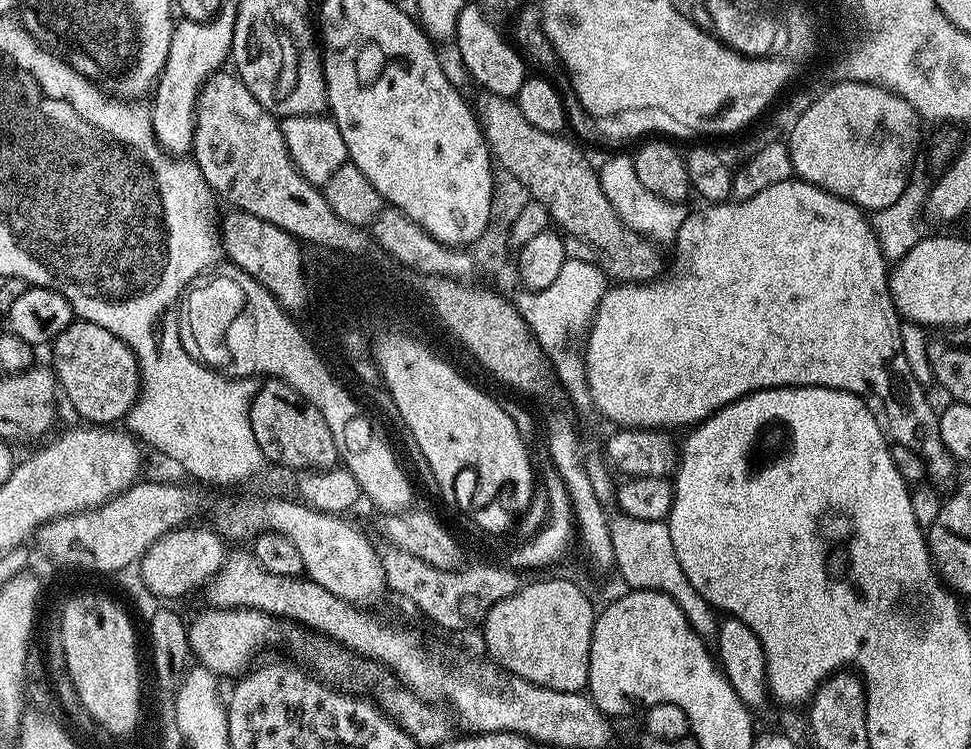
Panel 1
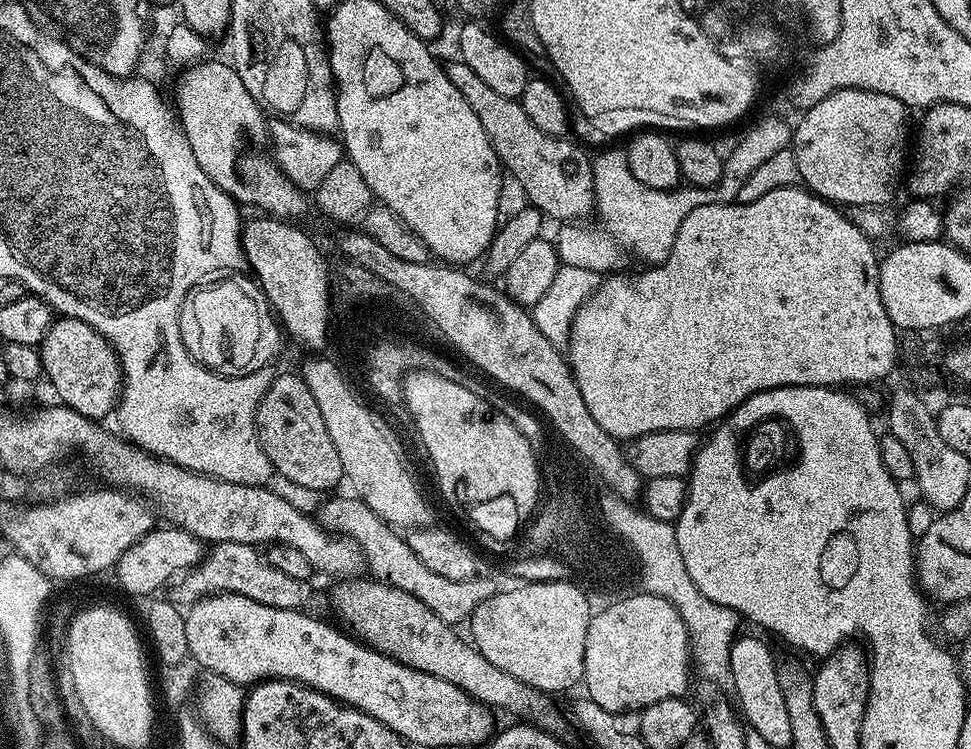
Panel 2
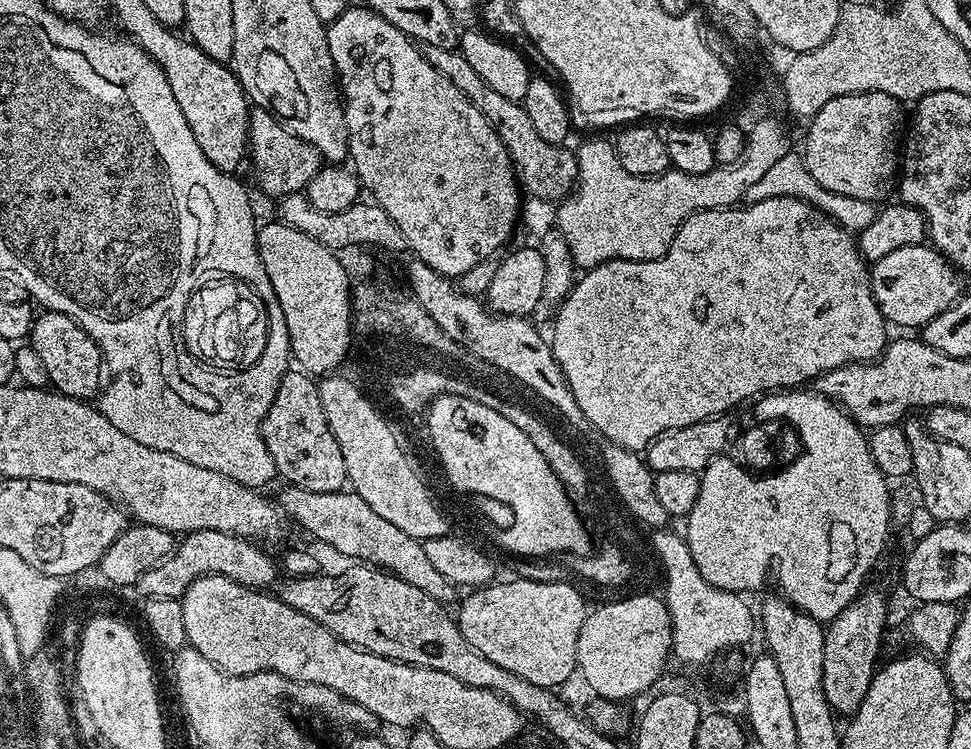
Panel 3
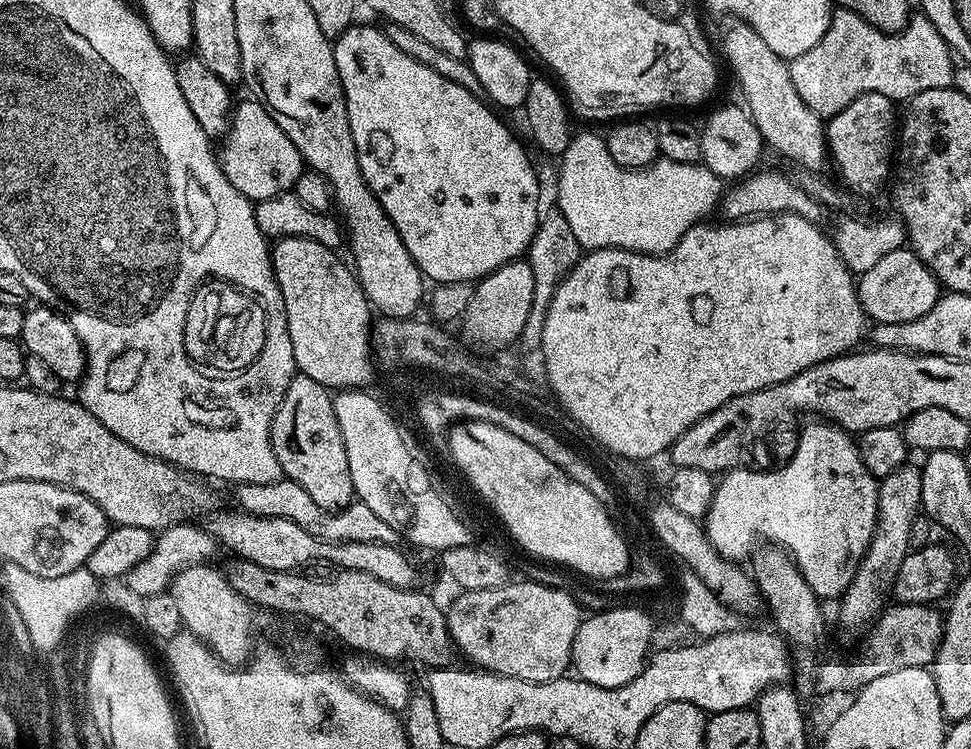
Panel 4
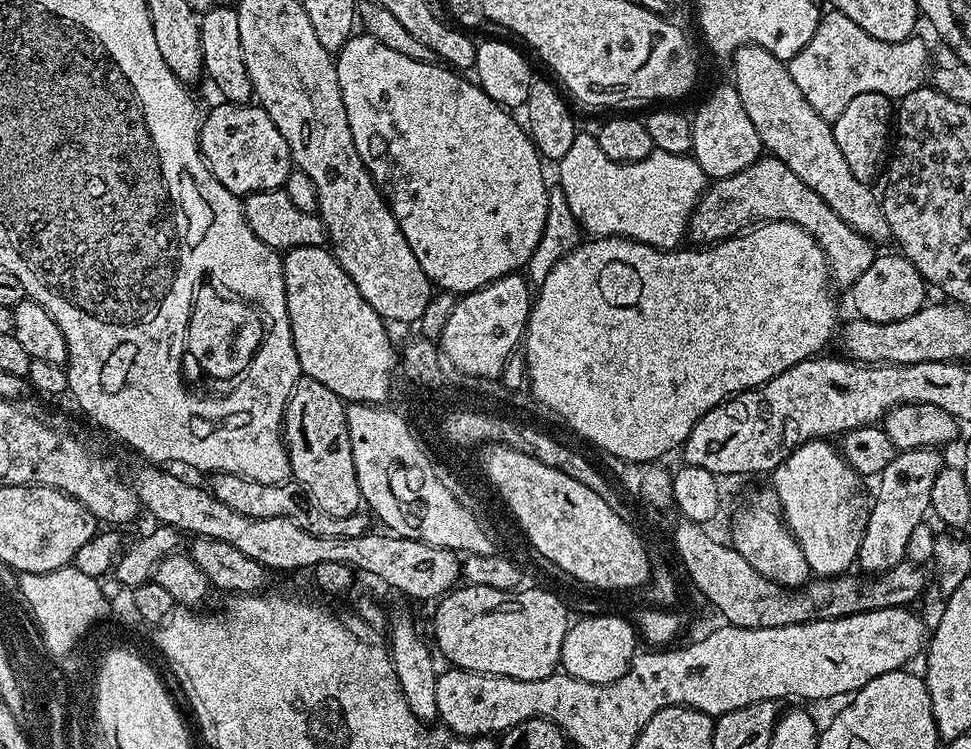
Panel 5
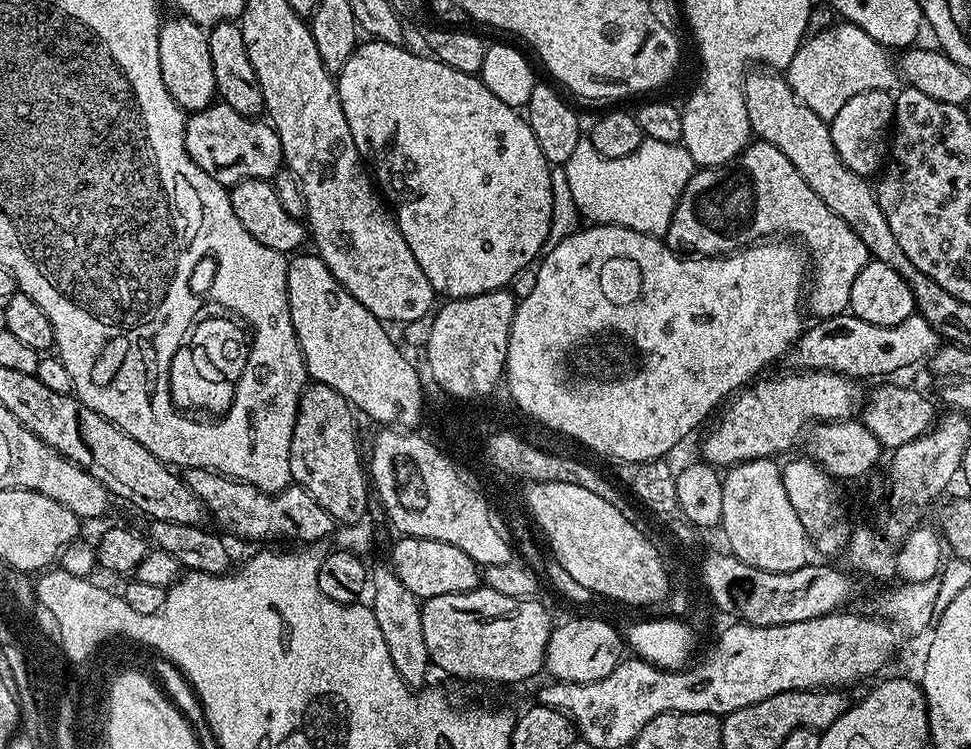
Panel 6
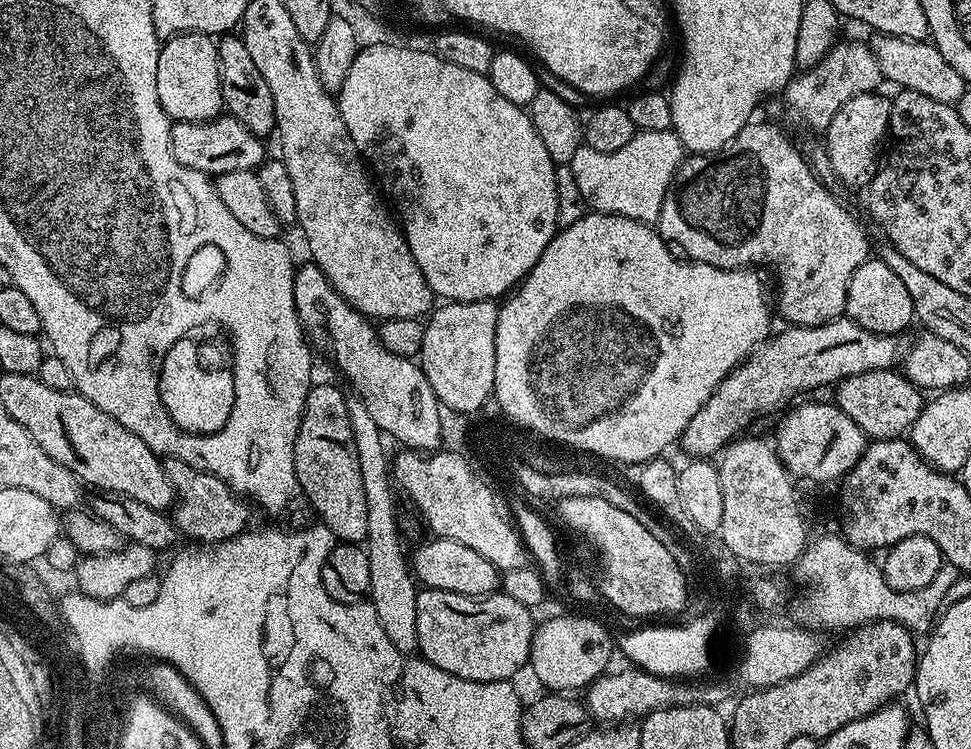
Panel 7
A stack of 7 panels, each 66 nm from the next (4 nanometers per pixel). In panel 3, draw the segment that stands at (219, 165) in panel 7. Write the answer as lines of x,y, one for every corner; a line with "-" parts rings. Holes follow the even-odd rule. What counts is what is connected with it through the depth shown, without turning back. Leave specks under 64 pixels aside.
253,107
250,112
250,164
256,175
256,184
268,196
283,198
295,192
304,192
310,178
322,167
319,152
302,138
292,136
265,108

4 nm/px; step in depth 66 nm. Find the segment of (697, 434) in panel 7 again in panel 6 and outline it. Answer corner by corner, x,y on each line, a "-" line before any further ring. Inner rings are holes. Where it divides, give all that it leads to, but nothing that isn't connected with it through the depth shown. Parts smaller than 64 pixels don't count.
851,314
832,316
828,320
813,323
813,328
805,327
799,340
791,349
791,359
796,359
795,367
800,370
823,370
841,372
857,381
865,382
871,376
892,378
903,368
912,368
935,356
942,343
942,337
935,332
919,314
898,322
898,326
874,326
874,322
862,322
862,318

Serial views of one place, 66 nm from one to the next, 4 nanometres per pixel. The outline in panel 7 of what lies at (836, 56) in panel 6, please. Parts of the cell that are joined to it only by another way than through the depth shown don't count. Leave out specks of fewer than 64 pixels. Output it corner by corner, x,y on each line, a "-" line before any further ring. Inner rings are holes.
837,42
813,68
803,69
799,74
793,75
782,96
783,99
788,99
789,106
810,127
826,130
830,122
834,122
834,114
838,114
838,110
842,110
842,106
850,102
850,98
875,92
881,87
879,84
882,84
882,77
878,70
878,62
868,44

